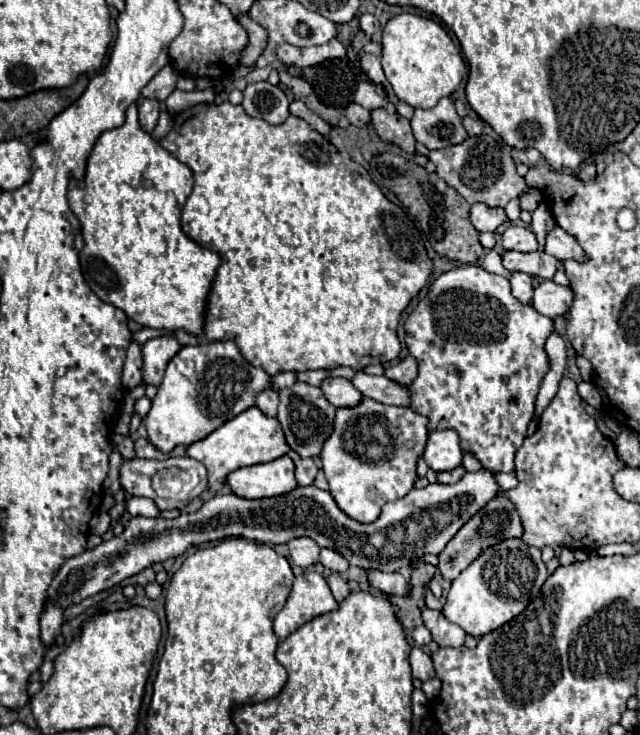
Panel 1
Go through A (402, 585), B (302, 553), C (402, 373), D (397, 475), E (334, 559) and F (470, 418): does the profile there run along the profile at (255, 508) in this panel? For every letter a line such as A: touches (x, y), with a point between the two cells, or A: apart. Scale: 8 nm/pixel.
A: touches (381, 571)
B: touches (307, 537)
C: apart
D: touches (356, 519)
E: touches (338, 552)
F: touches (488, 470)

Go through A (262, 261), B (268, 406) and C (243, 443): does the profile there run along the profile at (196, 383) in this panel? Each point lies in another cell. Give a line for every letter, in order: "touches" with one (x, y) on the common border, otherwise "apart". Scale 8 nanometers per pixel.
A: touches (240, 352)
B: touches (259, 393)
C: touches (220, 425)

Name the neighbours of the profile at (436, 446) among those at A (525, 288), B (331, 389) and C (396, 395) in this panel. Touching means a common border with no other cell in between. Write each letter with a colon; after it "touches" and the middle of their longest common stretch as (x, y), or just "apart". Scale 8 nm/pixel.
A: apart
B: apart
C: apart

